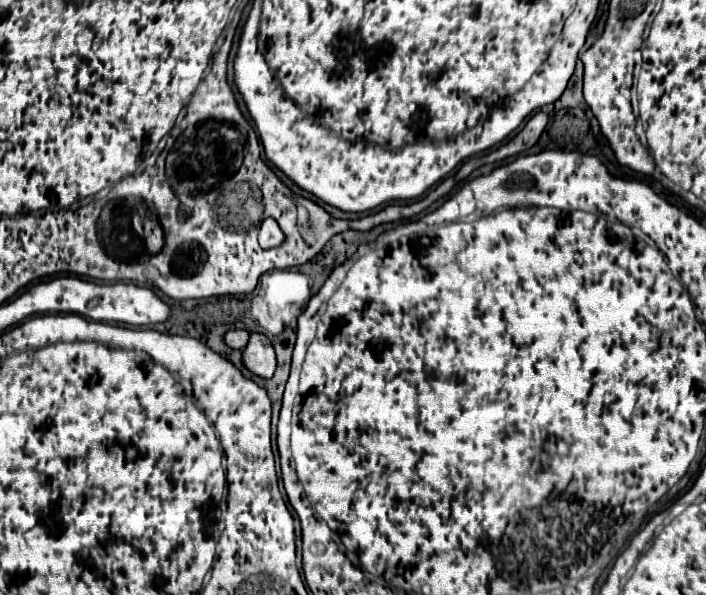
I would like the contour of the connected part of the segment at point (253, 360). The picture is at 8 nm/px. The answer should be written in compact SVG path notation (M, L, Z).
M251 333L249 345L243 349L243 365L257 377L269 379L275 373L275 351L271 341L261 333Z

